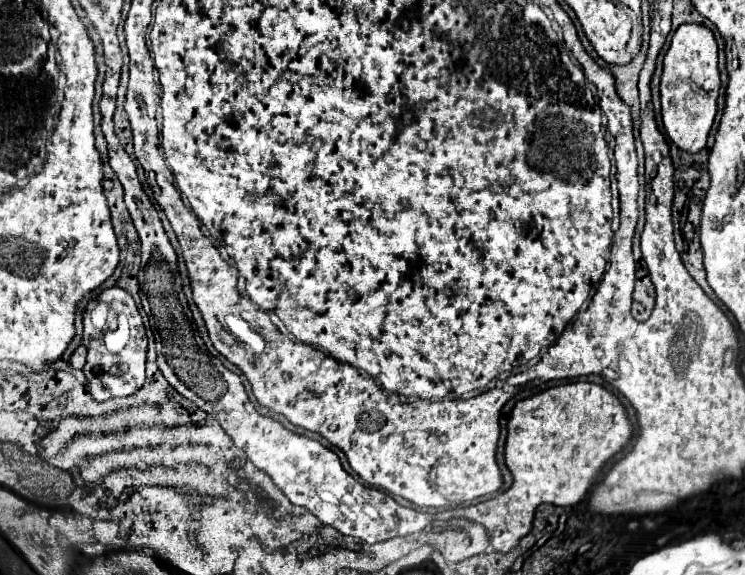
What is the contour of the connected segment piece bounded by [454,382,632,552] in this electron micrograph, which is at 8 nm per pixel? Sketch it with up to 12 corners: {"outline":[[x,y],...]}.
{"outline":[[570,382],[516,402],[506,492],[456,508],[496,552],[542,502],[576,506],[632,438],[626,408]]}

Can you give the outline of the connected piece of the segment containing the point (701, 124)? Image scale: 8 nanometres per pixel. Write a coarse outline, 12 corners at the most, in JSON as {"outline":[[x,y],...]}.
{"outline":[[680,24],[664,56],[662,120],[700,152],[716,116],[718,46]]}

